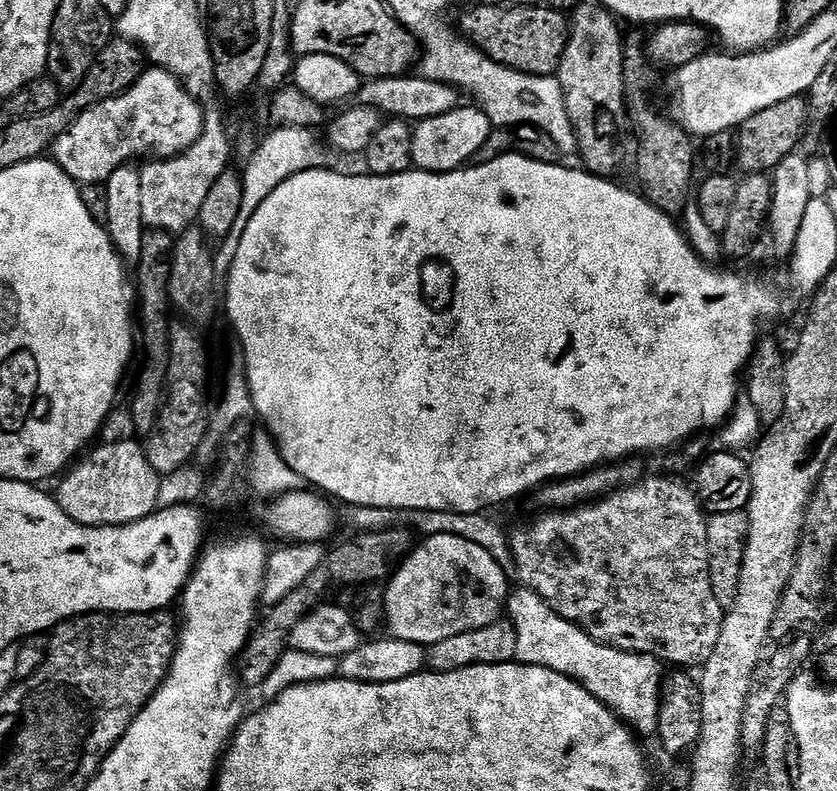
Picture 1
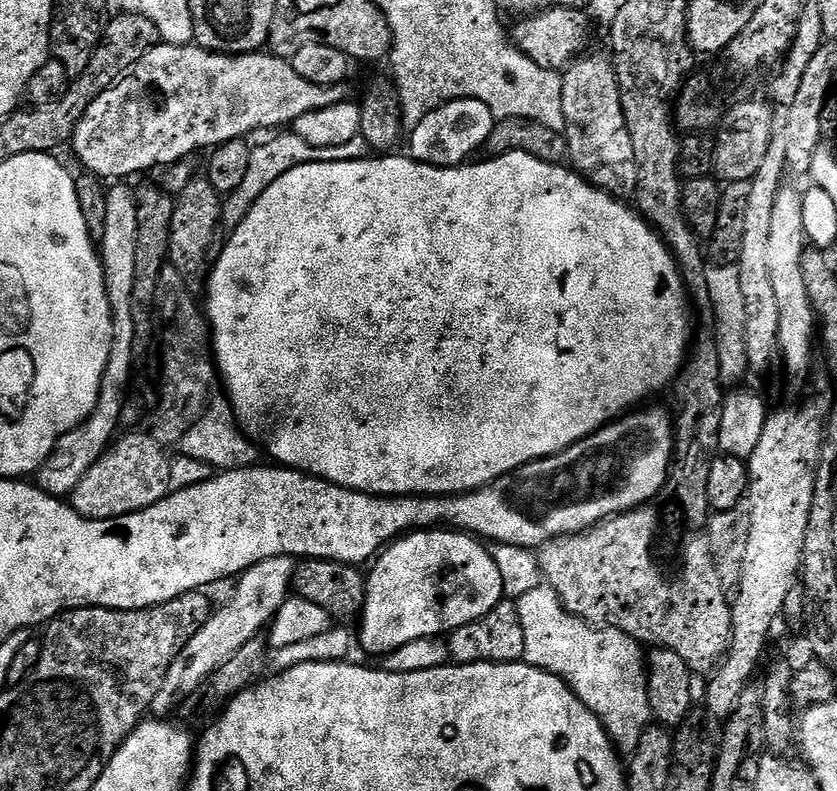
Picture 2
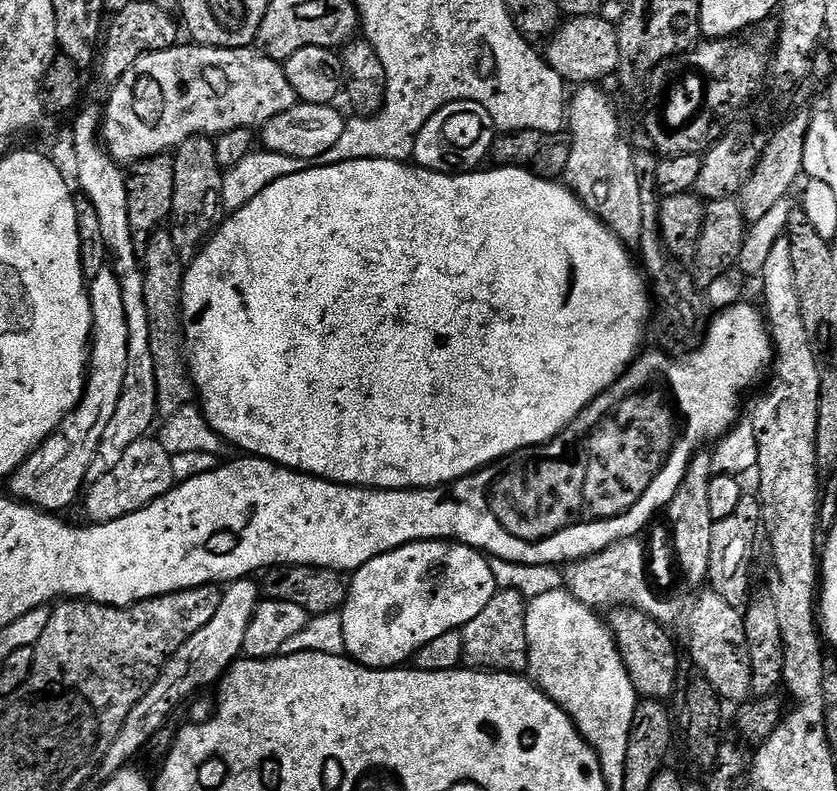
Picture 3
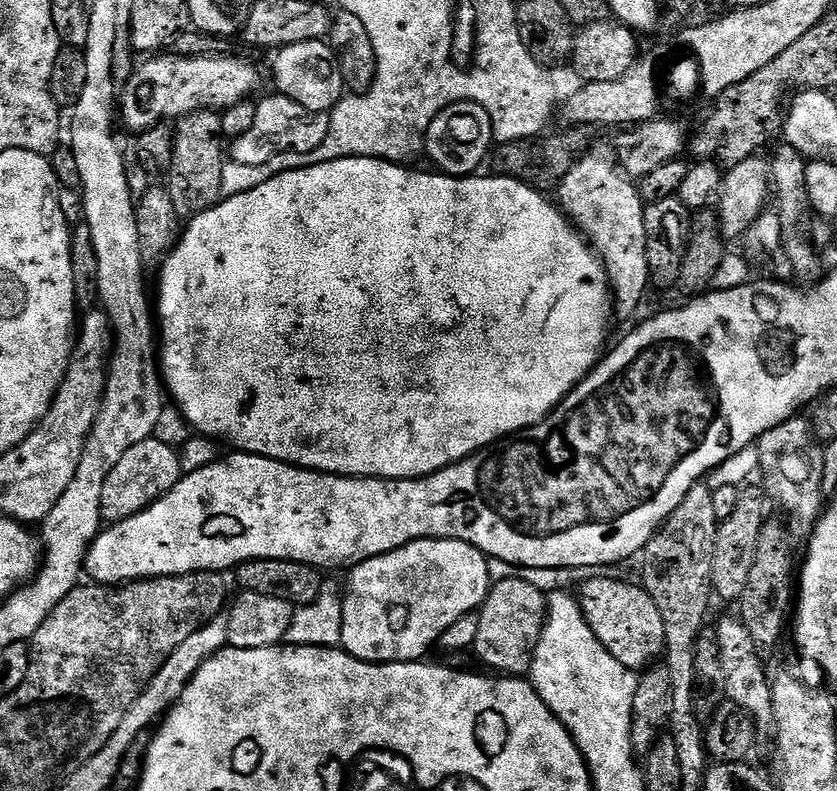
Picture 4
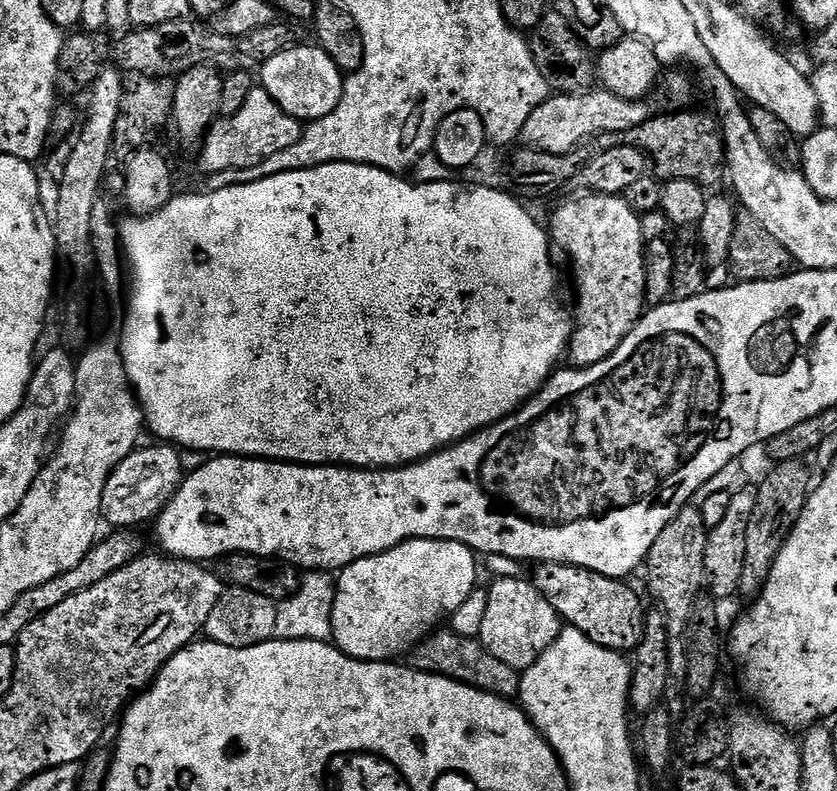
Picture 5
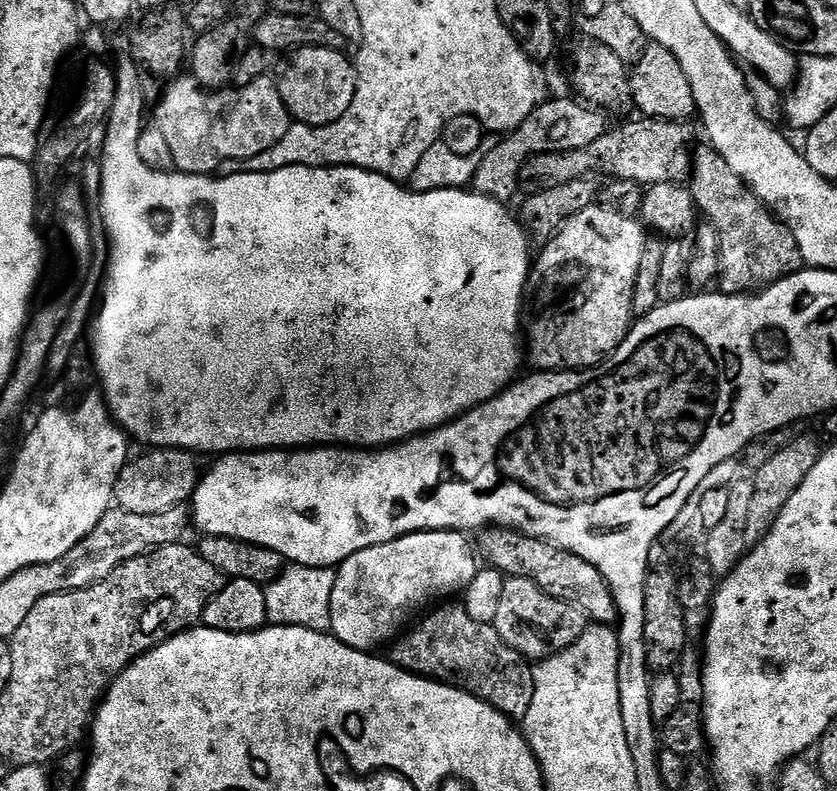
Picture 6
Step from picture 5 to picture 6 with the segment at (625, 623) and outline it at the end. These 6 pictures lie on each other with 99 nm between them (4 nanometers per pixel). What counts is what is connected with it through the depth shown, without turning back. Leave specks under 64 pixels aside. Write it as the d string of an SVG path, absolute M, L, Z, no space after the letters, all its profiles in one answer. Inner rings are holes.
M485 528L479 536L478 552L485 565L497 568L508 578L517 576L534 581L546 594L579 606L588 615L589 621L597 625L612 626L617 623L616 603L611 588L599 570L590 566L590 562L578 558L578 554L567 552L565 548L549 544L546 540L534 540L510 528Z

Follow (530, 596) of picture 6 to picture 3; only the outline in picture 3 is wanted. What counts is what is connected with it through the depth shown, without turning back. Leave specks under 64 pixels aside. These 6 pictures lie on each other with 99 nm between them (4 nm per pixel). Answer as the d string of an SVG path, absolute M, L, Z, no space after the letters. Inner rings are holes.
M514 589L497 591L486 610L478 614L462 629L464 634L464 664L472 670L491 670L493 672L527 673L528 642L526 640L526 614L528 606L525 596Z

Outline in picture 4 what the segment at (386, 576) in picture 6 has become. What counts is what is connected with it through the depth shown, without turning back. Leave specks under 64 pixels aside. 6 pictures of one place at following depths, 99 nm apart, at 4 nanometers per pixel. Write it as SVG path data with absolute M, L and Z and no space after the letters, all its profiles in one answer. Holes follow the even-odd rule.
M416 540L412 544L407 544L401 548L396 548L392 552L387 552L381 556L375 556L369 560L364 560L351 569L352 577L348 580L348 592L343 593L344 609L342 610L342 638L340 639L343 651L351 654L355 660L367 660L370 664L410 664L420 662L433 647L439 645L442 634L458 622L458 618L473 615L488 597L488 590L494 581L491 578L491 567L489 557L485 556L474 546L470 546L461 540Z

